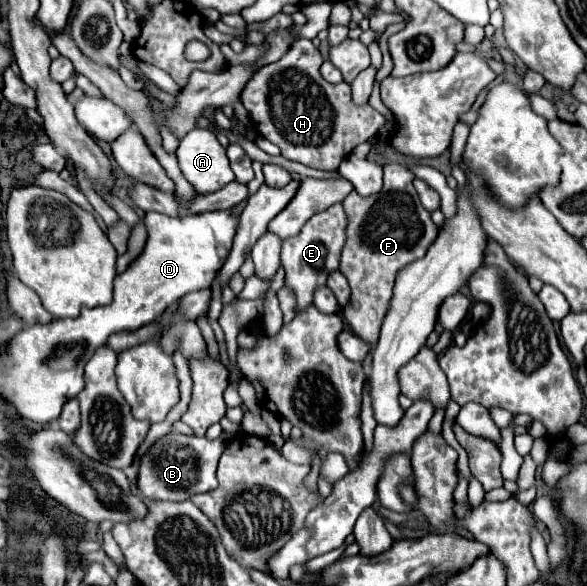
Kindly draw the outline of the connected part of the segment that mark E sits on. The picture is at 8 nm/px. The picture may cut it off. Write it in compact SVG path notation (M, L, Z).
M340 203L312 215L308 223L302 227L302 231L294 237L288 237L282 241L282 265L286 269L286 285L294 289L298 297L298 309L304 309L312 303L314 289L320 285L326 285L328 273L338 269L340 249L344 247L344 209Z

